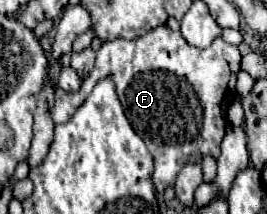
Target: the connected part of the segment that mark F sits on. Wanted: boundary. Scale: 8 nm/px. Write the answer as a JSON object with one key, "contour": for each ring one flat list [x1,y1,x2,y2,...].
{"contour":[[159,26,135,40,115,38,105,42,97,50,95,68,89,78,91,82,97,82,109,74,113,76,127,120,131,122,133,130,141,136,141,140,147,144,149,152,153,154,155,160,153,184,157,192,163,192,167,186,173,186,179,170,187,162,195,162,197,156,207,156,207,154,219,156,221,136,225,134,227,128,227,104,233,100,229,84,235,84,239,62,241,62,239,48,227,44,221,36,215,38,209,48,199,50,195,46,189,46,181,36,181,32,173,32,169,26]]}

